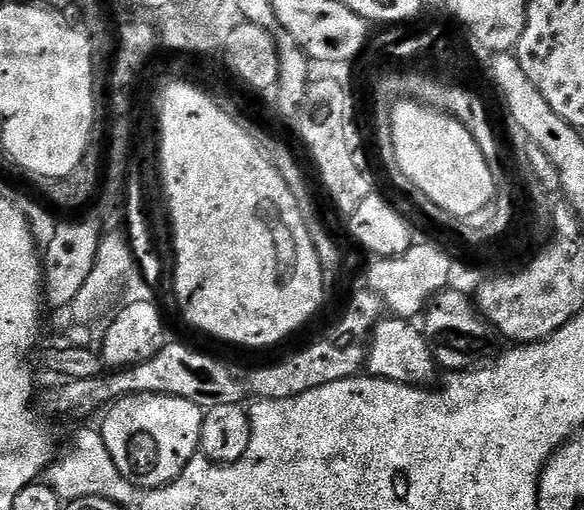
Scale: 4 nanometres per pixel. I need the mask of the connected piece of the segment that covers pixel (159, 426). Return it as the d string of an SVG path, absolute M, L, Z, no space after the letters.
M140 393L115 400L104 413L106 417L100 423L104 446L108 446L108 454L112 454L112 462L116 462L120 474L124 474L124 478L132 481L137 488L159 488L172 482L182 473L184 466L188 466L190 459L199 455L204 411L184 398Z

